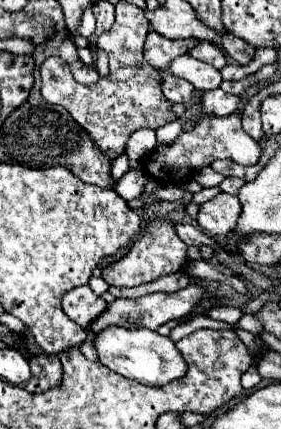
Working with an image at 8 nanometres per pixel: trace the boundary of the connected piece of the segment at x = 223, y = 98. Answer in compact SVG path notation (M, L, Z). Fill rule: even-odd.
M212 89L212 91L206 91L204 93L204 103L202 103L202 111L200 115L196 115L192 121L188 121L186 125L186 131L190 131L190 127L194 127L194 123L206 115L206 113L216 113L216 115L230 115L234 111L238 111L238 105L240 105L240 97L236 95L230 95L230 93L224 93L222 89Z

